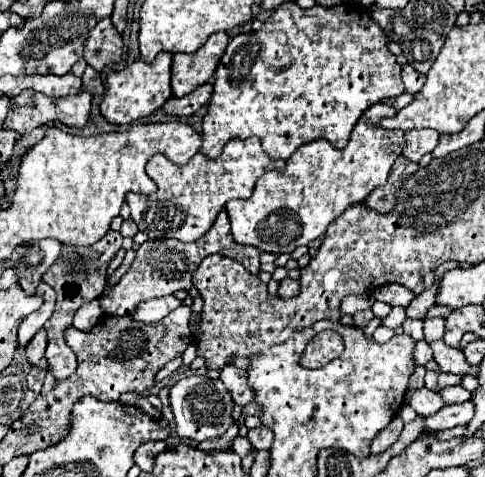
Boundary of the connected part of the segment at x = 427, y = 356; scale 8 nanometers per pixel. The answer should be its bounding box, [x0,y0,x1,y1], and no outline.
[413,340,433,366]

